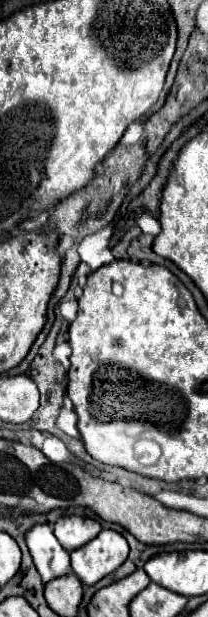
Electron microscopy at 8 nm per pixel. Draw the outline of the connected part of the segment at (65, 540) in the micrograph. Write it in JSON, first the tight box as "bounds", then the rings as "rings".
{"bounds":[53,514,101,552],"rings":[[[75,514],[73,516],[61,516],[53,526],[55,538],[69,552],[91,542],[99,532],[101,532],[101,524],[97,520],[75,516]]]}

